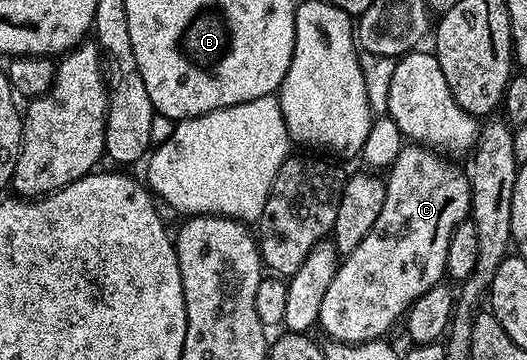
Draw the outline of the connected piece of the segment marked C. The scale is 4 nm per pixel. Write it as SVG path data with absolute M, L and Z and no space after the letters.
M408 144L387 171L386 200L382 204L382 213L378 215L378 220L374 220L374 228L370 228L366 240L362 240L354 252L343 257L322 300L322 312L318 312L319 329L324 329L331 341L355 344L383 339L387 335L384 333L399 318L401 321L407 315L422 292L430 292L430 288L445 281L446 248L450 248L450 236L454 228L469 217L472 208L467 173L446 159L426 145Z

